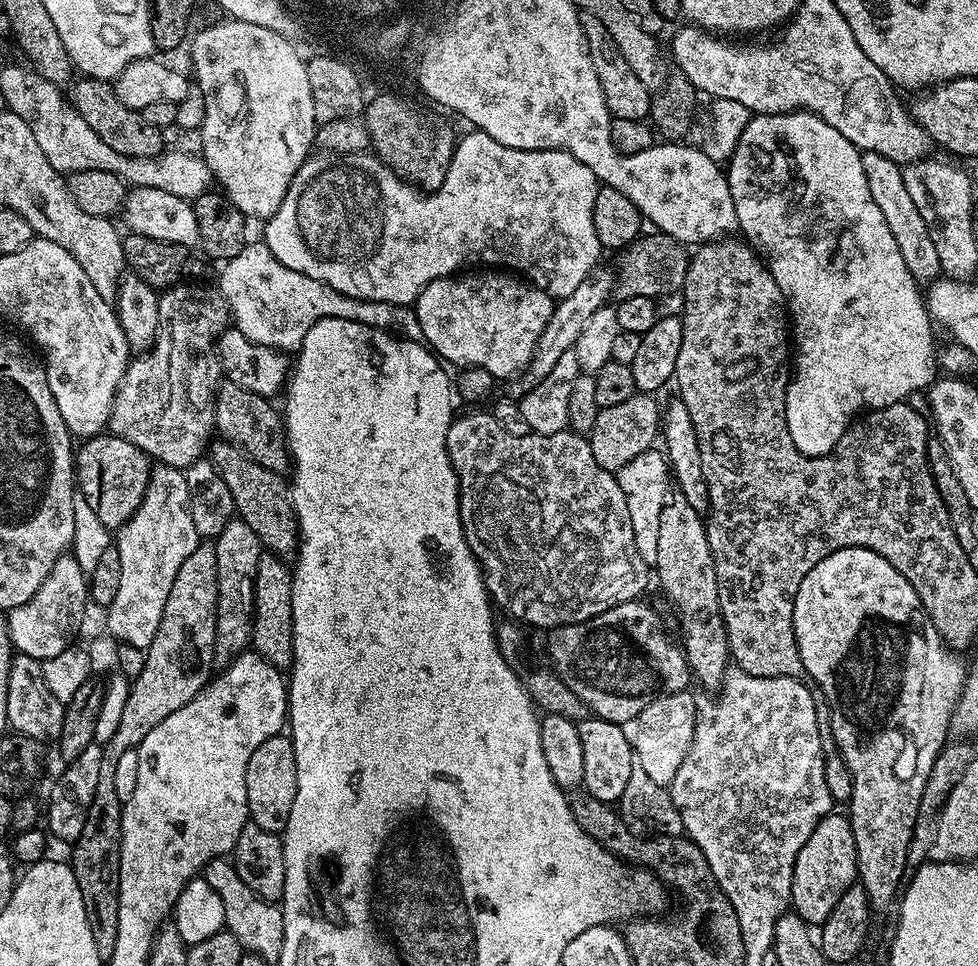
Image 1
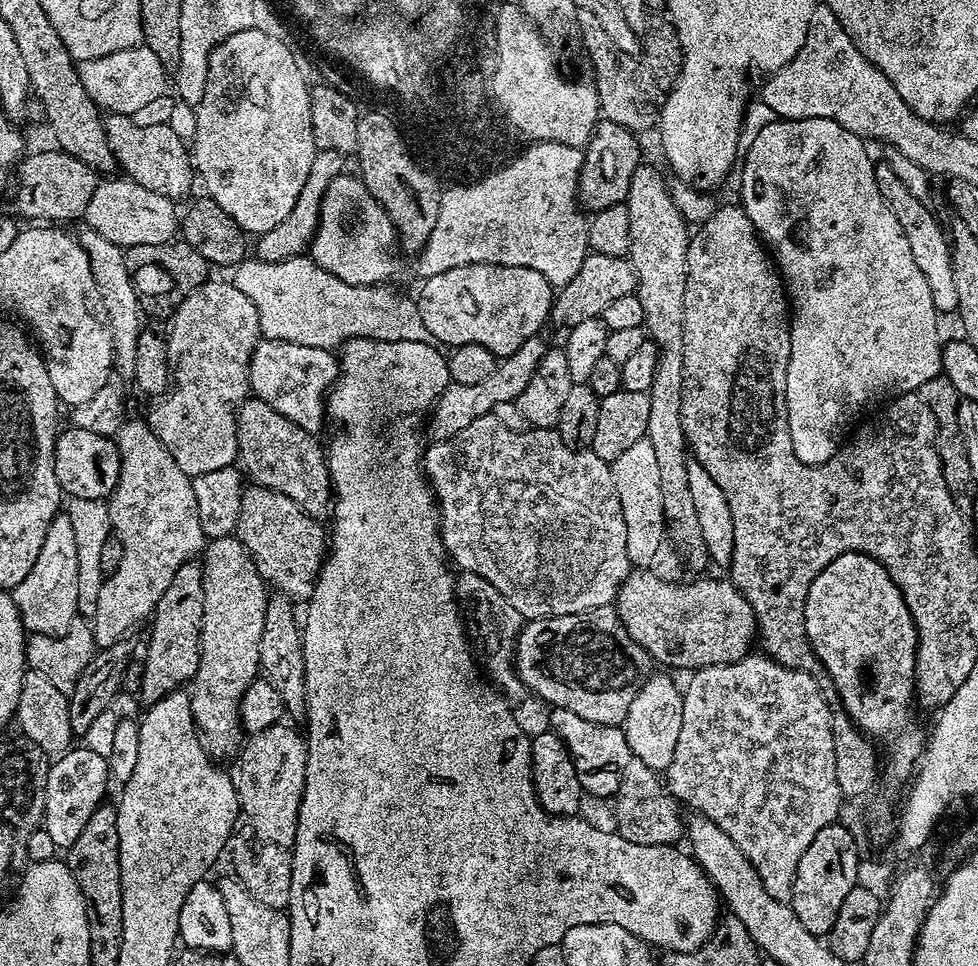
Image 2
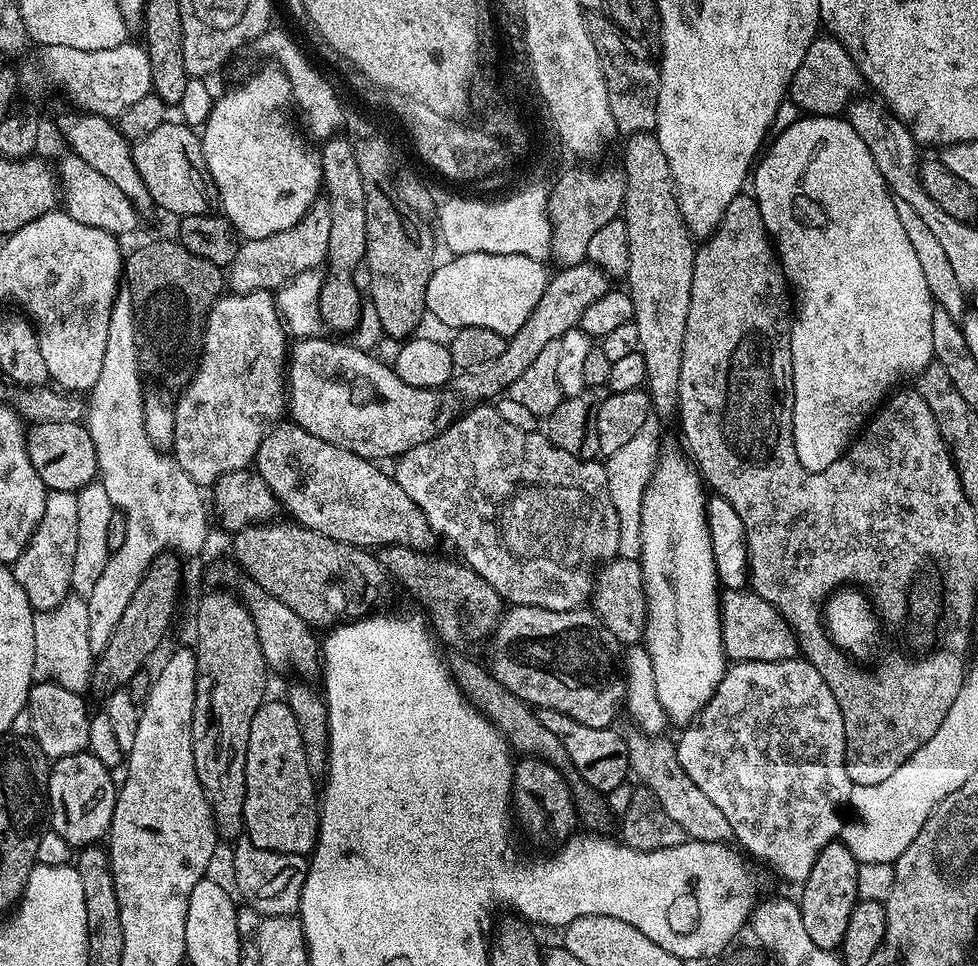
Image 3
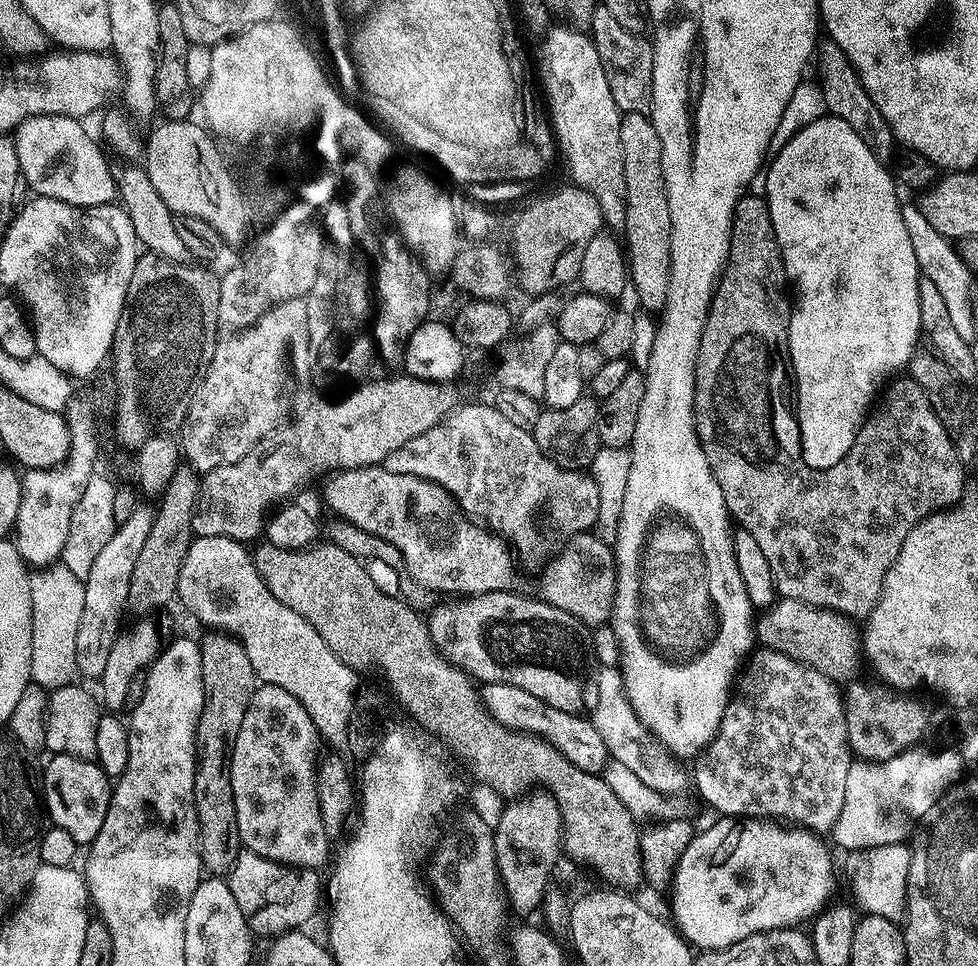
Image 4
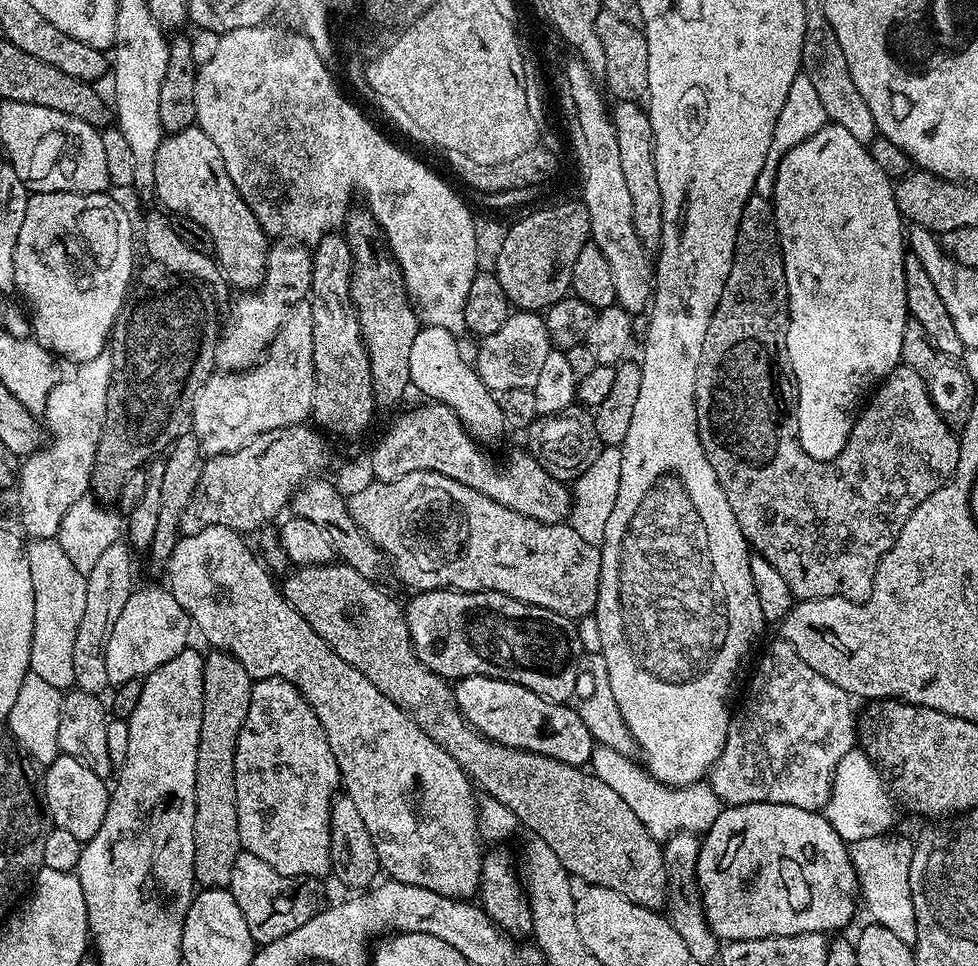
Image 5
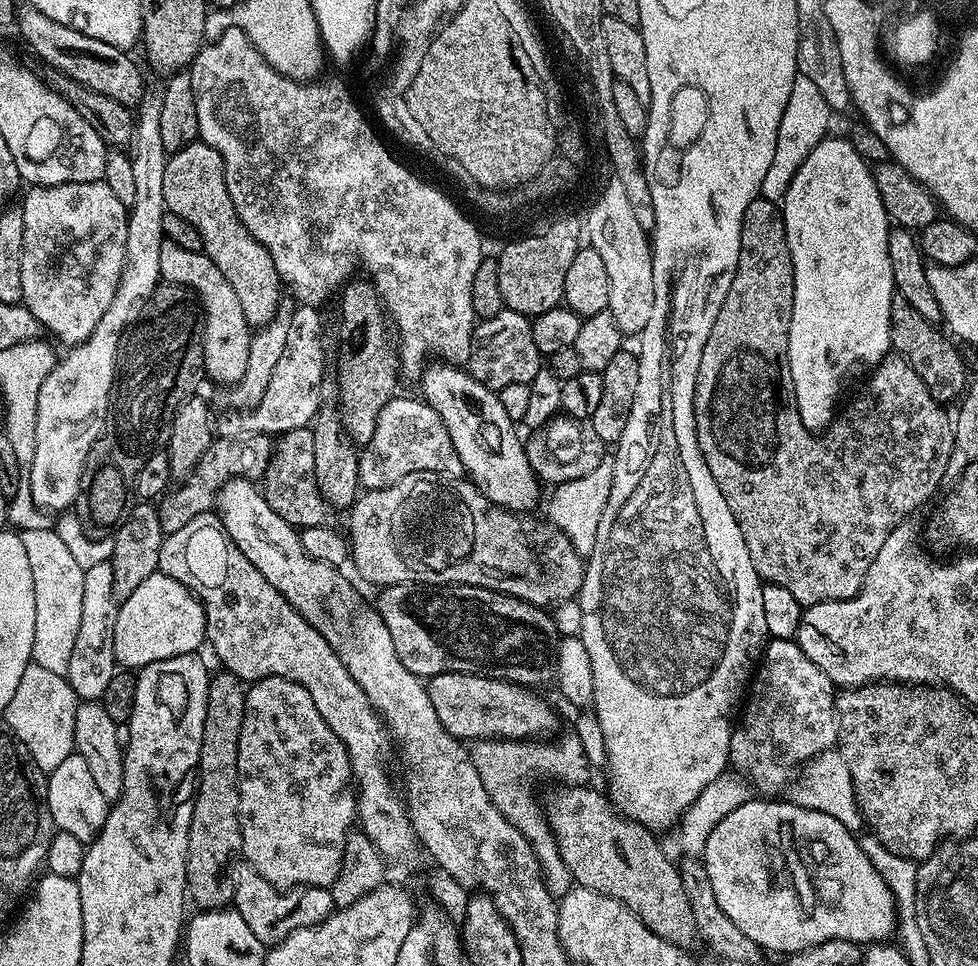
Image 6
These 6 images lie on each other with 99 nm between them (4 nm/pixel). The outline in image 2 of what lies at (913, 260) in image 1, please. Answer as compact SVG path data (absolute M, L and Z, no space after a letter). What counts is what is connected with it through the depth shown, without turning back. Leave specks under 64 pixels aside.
M887 162L876 164L876 181L882 198L890 206L890 210L894 210L894 218L898 218L902 226L902 234L906 234L906 242L910 242L910 254L914 254L914 262L918 262L918 270L922 270L922 275L926 277L926 286L930 286L930 298L934 298L937 313L955 313L958 306L958 289L954 287L950 240L945 229L944 232L940 229L939 222L928 210L929 205L912 197L910 190L902 186L898 174L890 170Z

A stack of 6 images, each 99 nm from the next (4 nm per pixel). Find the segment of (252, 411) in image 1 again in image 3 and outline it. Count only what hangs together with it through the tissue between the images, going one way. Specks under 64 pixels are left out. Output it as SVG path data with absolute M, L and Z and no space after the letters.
M281 422L268 429L254 461L256 475L263 478L266 486L270 486L283 511L285 508L292 515L289 517L304 528L365 550L390 544L407 544L409 548L428 550L434 533L426 514L422 514L422 510L409 498L406 490L398 486L395 478L389 473L387 476L380 468L383 467L371 460L358 458L358 454L350 450L342 450L330 442L322 442L322 438L314 438L314 434L291 422Z

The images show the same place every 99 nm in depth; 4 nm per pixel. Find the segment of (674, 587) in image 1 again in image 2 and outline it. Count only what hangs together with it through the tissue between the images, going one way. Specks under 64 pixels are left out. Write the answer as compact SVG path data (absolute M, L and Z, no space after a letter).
M648 162L641 163L631 178L630 190L626 201L630 210L630 246L628 256L632 261L632 269L636 275L635 295L641 300L644 313L643 329L647 339L653 340L660 348L658 370L654 370L654 382L650 382L648 397L650 398L650 418L646 422L646 439L654 446L654 454L658 461L658 482L662 485L662 510L666 521L666 536L676 543L684 560L700 574L710 561L706 542L702 542L702 529L698 527L698 514L694 510L694 501L690 494L690 474L686 474L686 466L690 459L688 440L684 436L682 426L682 398L684 397L684 303L686 302L686 270L688 269L688 241L690 225L678 210L672 197L672 190L663 174Z

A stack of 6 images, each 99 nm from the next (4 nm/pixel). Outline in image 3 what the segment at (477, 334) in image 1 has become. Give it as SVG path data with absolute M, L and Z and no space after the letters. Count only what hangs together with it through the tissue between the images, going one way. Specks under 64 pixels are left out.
M475 252L448 259L452 260L437 263L430 286L426 286L426 312L449 330L480 327L505 338L516 336L534 306L538 306L538 298L542 298L550 279L545 261L526 254Z

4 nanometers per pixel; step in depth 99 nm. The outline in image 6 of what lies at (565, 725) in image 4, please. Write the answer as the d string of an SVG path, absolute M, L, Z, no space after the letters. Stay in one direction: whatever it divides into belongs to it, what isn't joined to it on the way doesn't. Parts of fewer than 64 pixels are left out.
M443 672L431 677L426 687L430 702L434 702L434 714L438 714L438 722L442 722L445 730L461 742L549 737L546 735L556 726L555 710L542 697L516 684L519 683L492 674Z

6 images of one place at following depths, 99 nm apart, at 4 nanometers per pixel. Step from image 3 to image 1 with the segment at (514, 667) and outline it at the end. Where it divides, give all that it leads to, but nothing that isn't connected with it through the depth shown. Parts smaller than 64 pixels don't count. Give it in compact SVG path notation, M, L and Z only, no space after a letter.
M640 598L622 602L592 620L551 629L546 636L548 659L556 675L561 676L566 686L570 686L570 690L574 690L574 694L578 694L578 698L588 705L593 717L621 726L631 725L636 716L657 696L689 691L693 683L683 647L664 633L664 624L660 621L659 614L644 602Z

